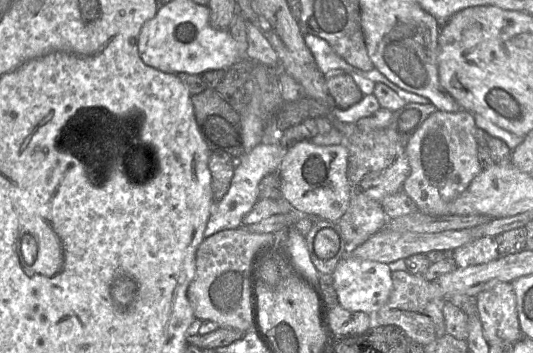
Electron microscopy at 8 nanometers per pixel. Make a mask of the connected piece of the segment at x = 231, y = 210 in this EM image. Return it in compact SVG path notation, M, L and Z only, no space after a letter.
M262 142L256 145L248 155L236 160L236 169L231 186L221 201L215 202L212 214L207 222L204 236L209 237L219 231L239 228L244 217L254 208L260 199L259 184L264 176L279 170L288 148L279 142Z

